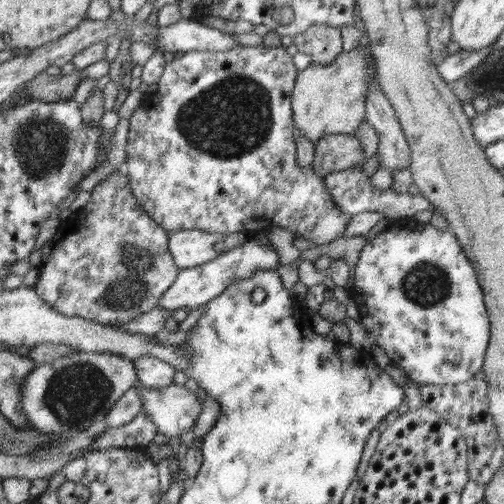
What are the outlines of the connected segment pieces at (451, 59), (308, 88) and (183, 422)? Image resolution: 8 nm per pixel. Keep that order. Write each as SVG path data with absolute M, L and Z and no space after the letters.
M492 47L478 50L478 52L466 52L461 50L456 54L449 55L440 65L437 66L438 74L444 78L444 82L451 87L454 82L470 74L490 55Z
M370 48L343 52L333 64L313 63L298 72L291 97L296 135L301 134L316 143L327 134L354 134L365 121L365 97L368 96L370 84L376 82L376 76L376 63Z
M137 383L136 388L142 397L142 411L157 426L157 432L180 437L192 430L201 413L196 393L177 384L152 389Z

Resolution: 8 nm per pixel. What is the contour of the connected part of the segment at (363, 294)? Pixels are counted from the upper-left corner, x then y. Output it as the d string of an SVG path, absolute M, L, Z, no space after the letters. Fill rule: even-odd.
M407 217L402 224L387 227L384 231L376 234L373 240L367 241L364 248L360 251L358 262L356 263L350 282L351 298L356 302L359 309L359 320L357 321L371 336L375 345L380 346L388 355L390 365L404 370L407 374L409 383L413 384L435 384L450 385L466 382L474 378L476 372L481 370L485 359L485 352L490 336L490 322L488 311L483 301L483 292L478 282L476 271L469 261L467 254L464 254L458 239L450 230L442 231L430 225L426 217Z

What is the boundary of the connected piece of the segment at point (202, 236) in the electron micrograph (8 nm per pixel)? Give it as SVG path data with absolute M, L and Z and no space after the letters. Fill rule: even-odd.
M179 230L169 233L168 248L176 266L192 268L222 253L225 237L225 234L210 234L205 230Z

